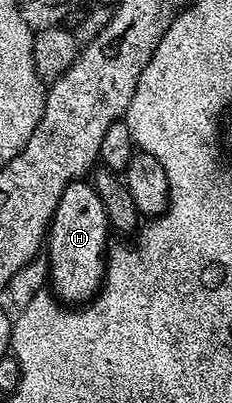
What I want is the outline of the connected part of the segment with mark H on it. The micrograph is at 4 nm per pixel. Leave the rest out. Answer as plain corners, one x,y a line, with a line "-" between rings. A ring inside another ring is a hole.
76,179
67,185
67,189
63,189
63,197
59,197
59,205
47,232
47,266
51,276
51,291
62,304
84,304
100,291
105,278
105,242
109,235
109,218
92,182

